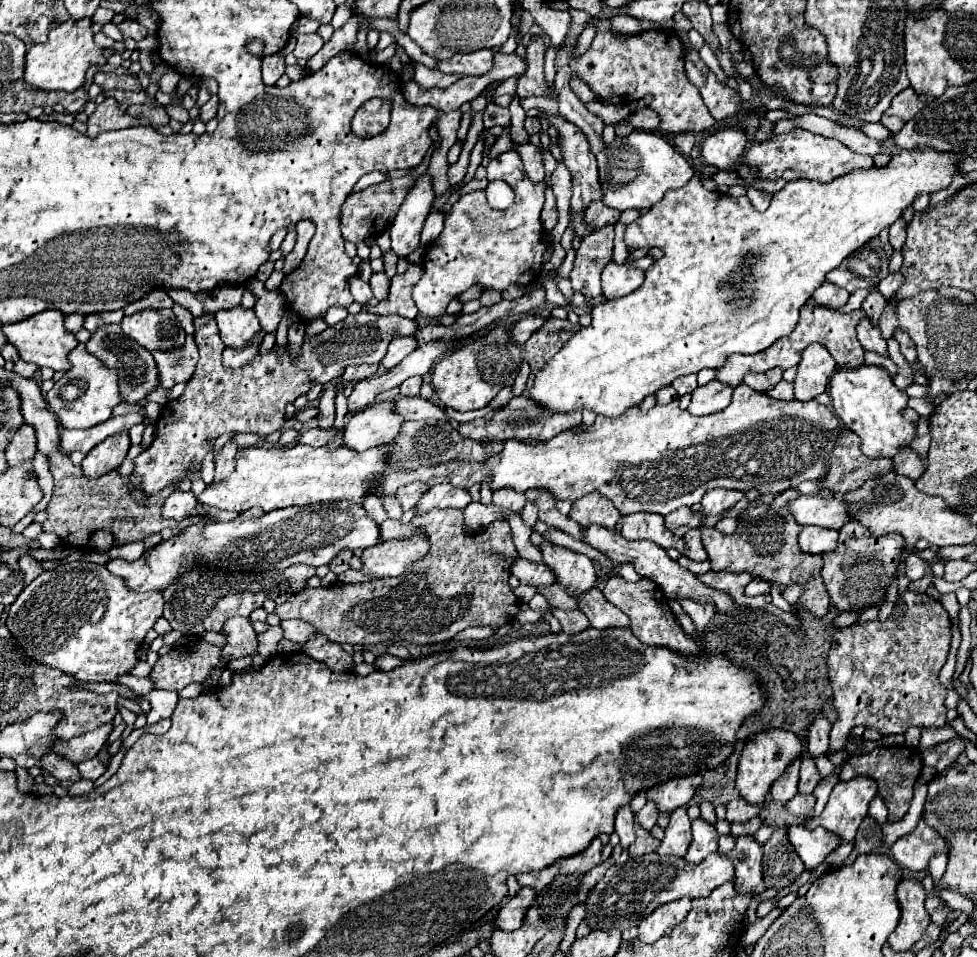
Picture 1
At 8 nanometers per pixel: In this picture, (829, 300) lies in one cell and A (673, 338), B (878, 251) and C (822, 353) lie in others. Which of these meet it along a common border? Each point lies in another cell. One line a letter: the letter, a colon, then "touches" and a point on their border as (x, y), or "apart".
A: touches (817, 288)
B: touches (839, 286)
C: apart

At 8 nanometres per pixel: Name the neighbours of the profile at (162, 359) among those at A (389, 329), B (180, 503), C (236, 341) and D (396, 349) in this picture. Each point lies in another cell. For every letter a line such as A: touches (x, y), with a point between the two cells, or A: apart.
A: touches (198, 357)
B: apart
C: apart
D: apart

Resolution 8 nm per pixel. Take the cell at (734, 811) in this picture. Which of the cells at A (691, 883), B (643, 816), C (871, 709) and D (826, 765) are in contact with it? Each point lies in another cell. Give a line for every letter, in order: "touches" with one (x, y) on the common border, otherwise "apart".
A: apart
B: apart
C: apart
D: apart

